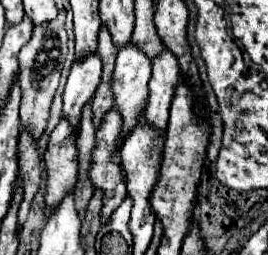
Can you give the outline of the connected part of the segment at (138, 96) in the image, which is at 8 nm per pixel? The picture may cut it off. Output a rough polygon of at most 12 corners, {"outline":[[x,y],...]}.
{"outline":[[128,43],[112,75],[122,139],[146,107],[152,63]]}

